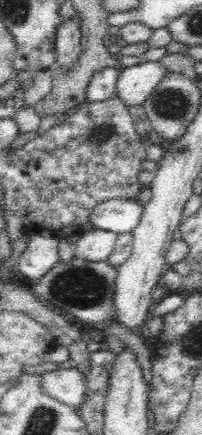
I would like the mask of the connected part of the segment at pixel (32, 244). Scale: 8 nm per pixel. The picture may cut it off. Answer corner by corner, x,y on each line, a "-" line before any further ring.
28,232
28,244
16,262
16,270
25,278
40,280
58,260
60,239

